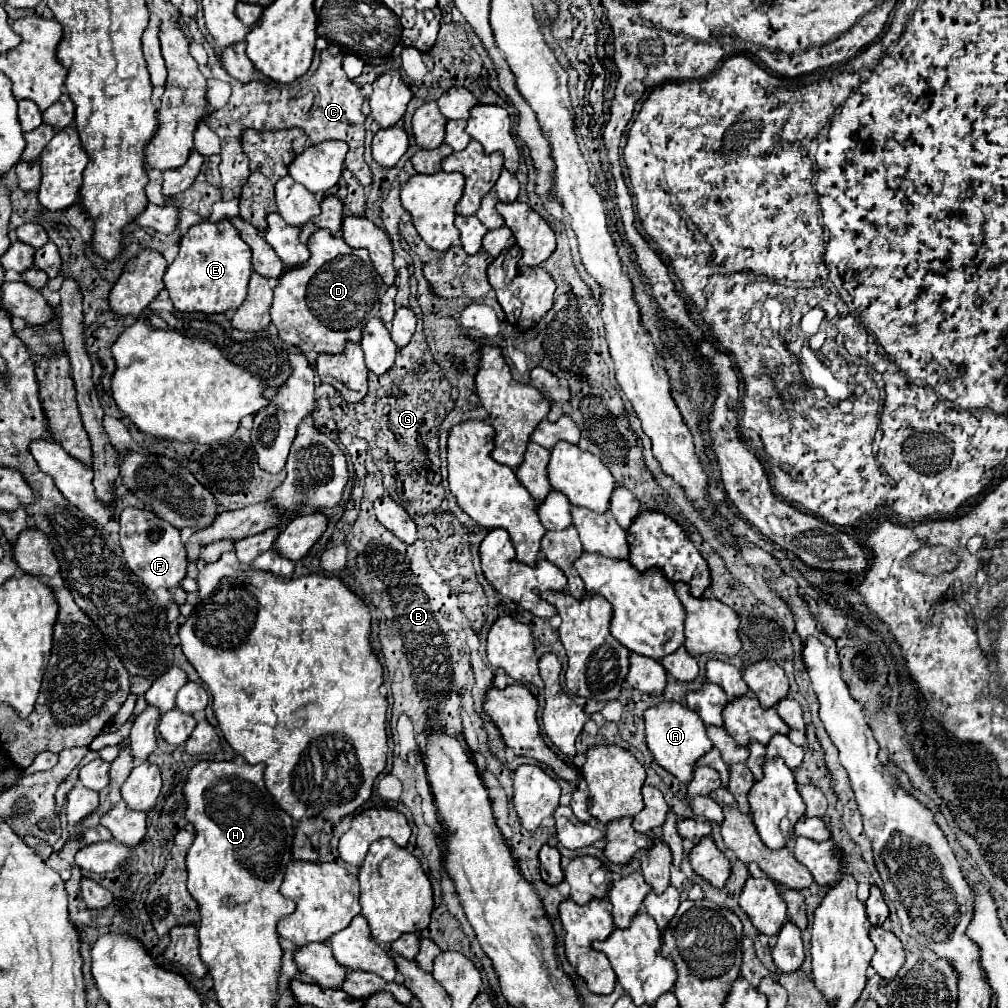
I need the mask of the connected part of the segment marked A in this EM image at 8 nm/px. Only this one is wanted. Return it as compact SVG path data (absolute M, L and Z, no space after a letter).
M676 701L660 703L644 713L646 721L646 745L654 755L654 761L672 773L680 783L690 783L694 777L694 763L706 755L714 745L706 735L706 725L696 713Z

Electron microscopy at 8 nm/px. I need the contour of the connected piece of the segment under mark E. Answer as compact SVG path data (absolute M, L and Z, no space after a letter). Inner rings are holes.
M222 219L220 223L202 221L192 225L180 239L180 253L168 265L164 285L178 311L226 313L236 311L248 293L248 279L252 275L250 247L242 241L236 227Z

